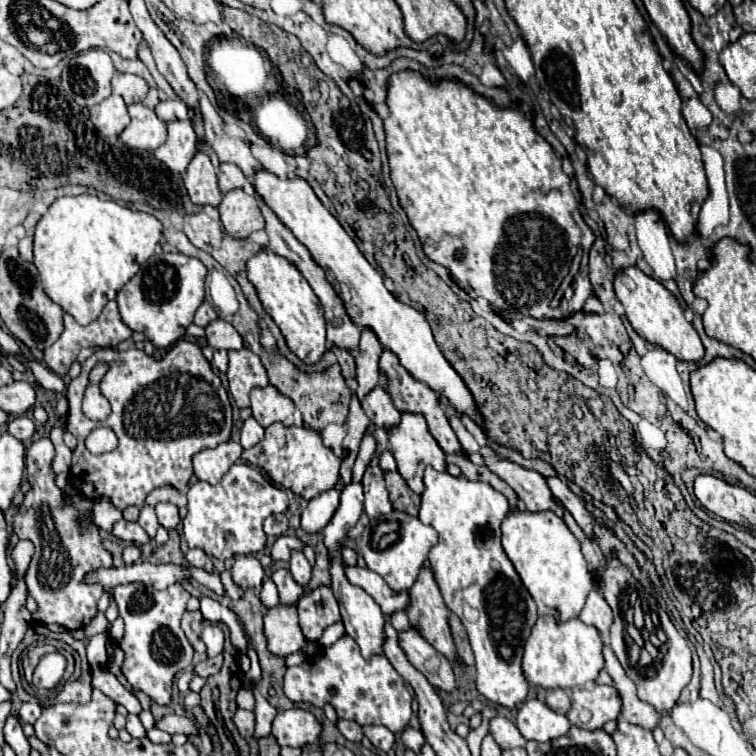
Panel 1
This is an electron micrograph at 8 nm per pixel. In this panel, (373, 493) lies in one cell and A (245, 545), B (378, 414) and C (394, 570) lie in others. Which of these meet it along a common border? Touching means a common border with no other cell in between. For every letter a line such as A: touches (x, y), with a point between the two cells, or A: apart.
A: apart
B: apart
C: touches (381, 516)

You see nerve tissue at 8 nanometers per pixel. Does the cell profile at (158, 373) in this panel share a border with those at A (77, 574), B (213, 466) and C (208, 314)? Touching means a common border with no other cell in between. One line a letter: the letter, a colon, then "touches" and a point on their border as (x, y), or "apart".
A: touches (85, 495)
B: touches (205, 448)
C: apart

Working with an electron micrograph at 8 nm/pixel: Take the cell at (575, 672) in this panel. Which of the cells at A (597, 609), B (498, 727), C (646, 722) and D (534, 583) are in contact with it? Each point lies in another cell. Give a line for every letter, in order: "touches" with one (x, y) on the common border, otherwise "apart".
A: touches (594, 626)
B: apart
C: touches (603, 655)
D: touches (557, 618)

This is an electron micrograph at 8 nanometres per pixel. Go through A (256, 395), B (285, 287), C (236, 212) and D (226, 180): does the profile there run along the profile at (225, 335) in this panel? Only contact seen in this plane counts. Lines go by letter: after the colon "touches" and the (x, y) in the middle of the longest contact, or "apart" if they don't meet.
A: apart
B: apart
C: apart
D: apart

